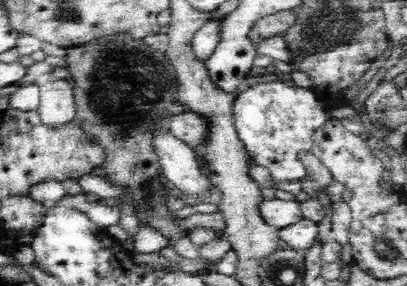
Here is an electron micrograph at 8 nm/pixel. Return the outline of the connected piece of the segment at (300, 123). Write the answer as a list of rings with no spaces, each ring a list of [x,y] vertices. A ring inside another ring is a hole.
[[[258,78],[258,85],[245,89],[232,105],[236,134],[250,154],[251,163],[268,168],[278,181],[300,181],[307,171],[300,161],[302,151],[311,151],[317,130],[332,118],[331,107],[311,88],[286,85],[286,78]]]

